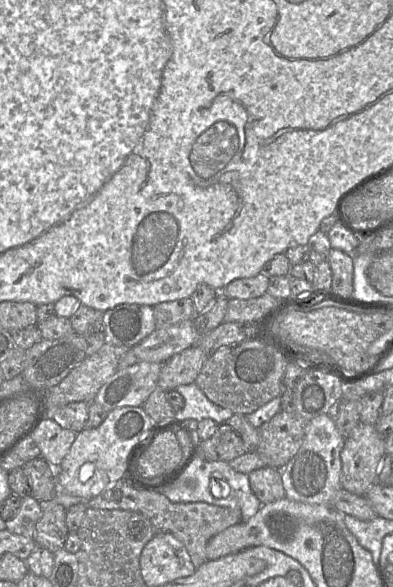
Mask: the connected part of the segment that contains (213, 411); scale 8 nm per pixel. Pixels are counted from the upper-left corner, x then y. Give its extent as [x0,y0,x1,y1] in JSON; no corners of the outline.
[175,382,233,424]

